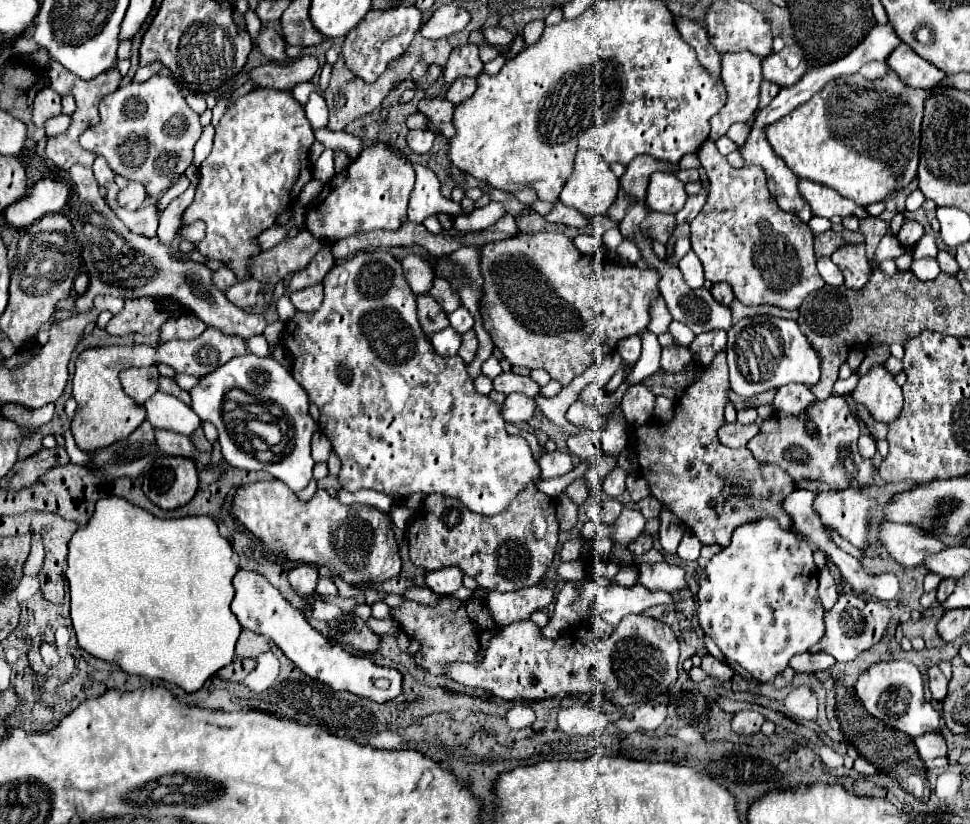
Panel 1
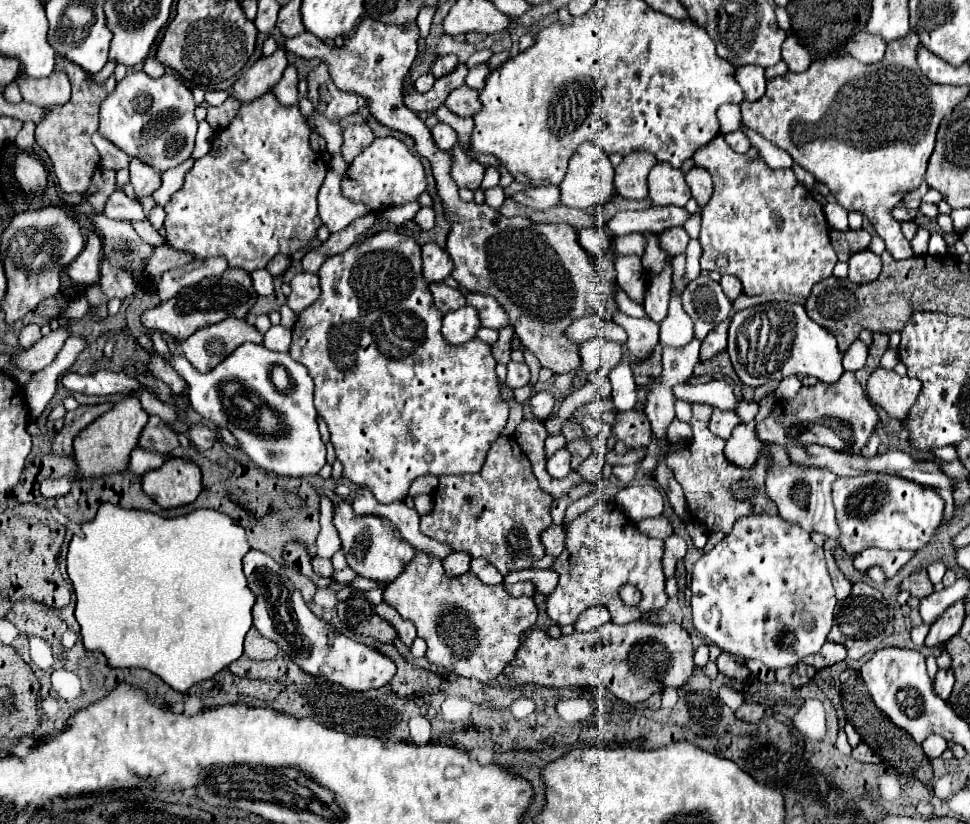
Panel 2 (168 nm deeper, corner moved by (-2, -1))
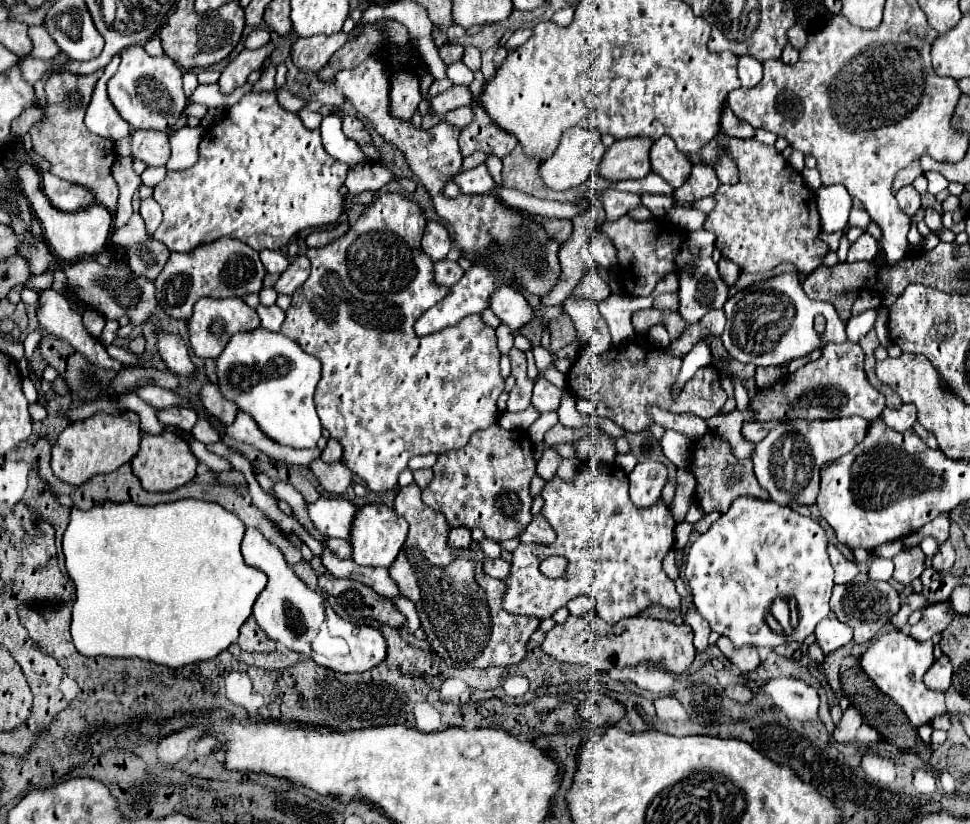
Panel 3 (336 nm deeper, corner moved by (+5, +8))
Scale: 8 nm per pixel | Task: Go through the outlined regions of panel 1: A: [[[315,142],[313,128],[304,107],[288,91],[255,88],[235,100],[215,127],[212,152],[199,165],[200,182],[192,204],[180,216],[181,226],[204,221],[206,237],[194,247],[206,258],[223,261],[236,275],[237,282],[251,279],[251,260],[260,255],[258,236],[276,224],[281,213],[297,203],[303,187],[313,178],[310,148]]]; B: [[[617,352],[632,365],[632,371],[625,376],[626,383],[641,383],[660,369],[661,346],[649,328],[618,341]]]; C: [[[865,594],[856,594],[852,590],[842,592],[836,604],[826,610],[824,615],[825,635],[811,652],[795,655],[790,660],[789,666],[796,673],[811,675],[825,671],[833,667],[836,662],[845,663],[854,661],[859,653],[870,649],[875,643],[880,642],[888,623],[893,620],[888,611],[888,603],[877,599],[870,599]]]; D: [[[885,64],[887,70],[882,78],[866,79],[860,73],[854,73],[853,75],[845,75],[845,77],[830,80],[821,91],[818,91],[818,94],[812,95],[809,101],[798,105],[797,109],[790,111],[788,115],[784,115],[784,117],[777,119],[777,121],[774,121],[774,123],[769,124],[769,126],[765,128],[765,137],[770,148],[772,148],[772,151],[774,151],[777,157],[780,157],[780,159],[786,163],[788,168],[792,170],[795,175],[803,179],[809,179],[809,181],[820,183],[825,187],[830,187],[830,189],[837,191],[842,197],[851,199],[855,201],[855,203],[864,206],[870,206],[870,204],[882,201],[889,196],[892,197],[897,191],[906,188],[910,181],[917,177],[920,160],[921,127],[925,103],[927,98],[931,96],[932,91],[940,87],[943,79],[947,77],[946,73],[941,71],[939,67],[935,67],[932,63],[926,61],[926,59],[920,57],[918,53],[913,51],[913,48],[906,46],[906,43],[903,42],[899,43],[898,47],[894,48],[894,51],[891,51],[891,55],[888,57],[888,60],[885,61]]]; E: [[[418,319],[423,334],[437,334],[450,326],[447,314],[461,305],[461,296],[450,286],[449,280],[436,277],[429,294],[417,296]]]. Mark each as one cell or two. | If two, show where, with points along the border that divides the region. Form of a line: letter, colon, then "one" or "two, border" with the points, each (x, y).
A: one
B: two, border (637, 334), (641, 341), (641, 347), (638, 358), (632, 365)
C: two, border (813, 650), (830, 654), (837, 661)
D: two, border (887, 67), (889, 66), (903, 82), (912, 86), (928, 88), (931, 91)
E: two, border (428, 294), (438, 303), (447, 313)

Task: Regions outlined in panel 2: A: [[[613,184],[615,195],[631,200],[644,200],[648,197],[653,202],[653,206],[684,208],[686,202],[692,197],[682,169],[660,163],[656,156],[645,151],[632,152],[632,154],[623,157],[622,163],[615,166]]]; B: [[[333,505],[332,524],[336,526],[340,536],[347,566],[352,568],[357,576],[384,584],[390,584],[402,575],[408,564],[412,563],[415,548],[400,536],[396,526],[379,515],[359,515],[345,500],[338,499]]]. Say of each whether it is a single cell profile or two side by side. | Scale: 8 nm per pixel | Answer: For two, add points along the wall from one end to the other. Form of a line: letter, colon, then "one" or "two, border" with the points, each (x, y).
A: two, border (657, 161), (646, 175), (647, 196)
B: one

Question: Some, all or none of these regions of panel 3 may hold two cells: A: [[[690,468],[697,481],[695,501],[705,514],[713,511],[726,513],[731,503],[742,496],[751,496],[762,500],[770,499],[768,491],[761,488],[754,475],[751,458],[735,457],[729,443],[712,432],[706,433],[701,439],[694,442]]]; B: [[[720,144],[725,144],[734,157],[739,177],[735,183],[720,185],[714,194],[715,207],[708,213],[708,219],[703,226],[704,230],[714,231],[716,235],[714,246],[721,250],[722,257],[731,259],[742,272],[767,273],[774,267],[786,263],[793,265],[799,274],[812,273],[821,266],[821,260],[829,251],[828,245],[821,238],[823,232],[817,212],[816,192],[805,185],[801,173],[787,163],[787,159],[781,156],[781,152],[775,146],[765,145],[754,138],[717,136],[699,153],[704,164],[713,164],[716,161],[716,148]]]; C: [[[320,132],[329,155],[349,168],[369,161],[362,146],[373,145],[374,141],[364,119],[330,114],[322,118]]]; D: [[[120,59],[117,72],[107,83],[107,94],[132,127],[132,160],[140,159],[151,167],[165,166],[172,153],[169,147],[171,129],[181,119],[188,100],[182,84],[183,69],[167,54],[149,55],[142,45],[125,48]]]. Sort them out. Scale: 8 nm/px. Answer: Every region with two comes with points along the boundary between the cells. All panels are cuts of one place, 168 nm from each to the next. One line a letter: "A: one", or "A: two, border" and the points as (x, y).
A: one
B: one
C: two, border (342, 118), (341, 129), (361, 146)
D: two, border (132, 130), (147, 128), (170, 132)

